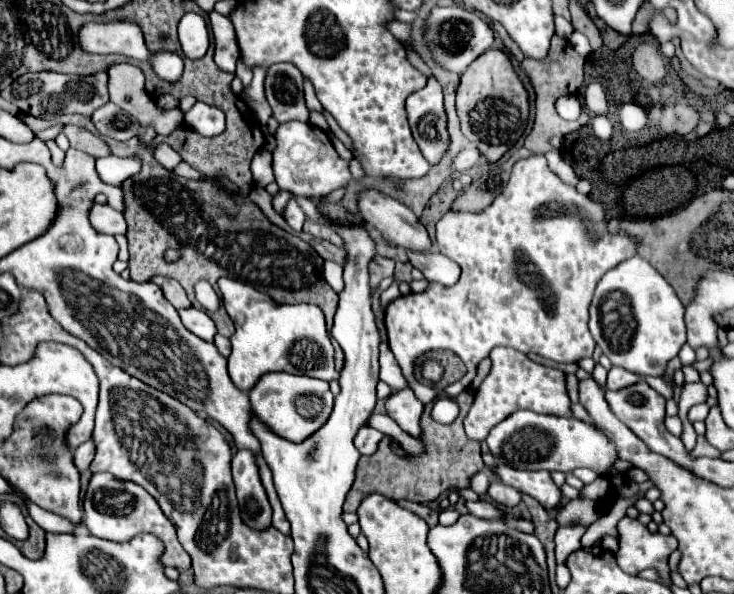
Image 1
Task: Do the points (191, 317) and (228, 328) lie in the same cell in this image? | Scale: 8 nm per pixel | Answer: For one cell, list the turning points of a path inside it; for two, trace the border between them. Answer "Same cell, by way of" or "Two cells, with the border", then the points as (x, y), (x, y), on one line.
Two cells, with the border (208, 312), (209, 317), (211, 317), (211, 319), (215, 322), (218, 334)

